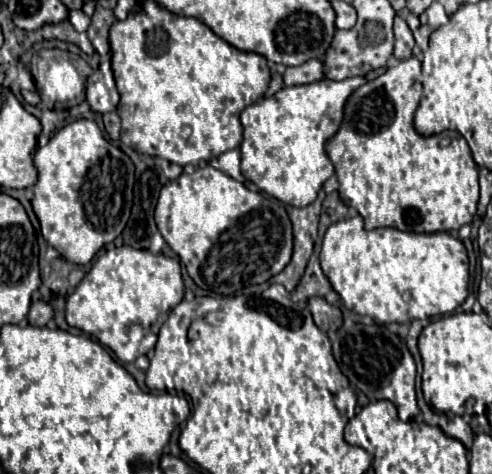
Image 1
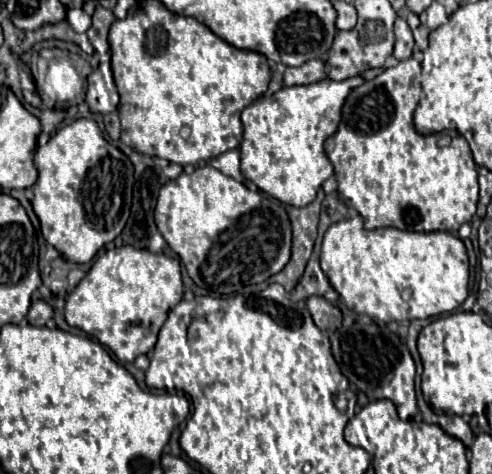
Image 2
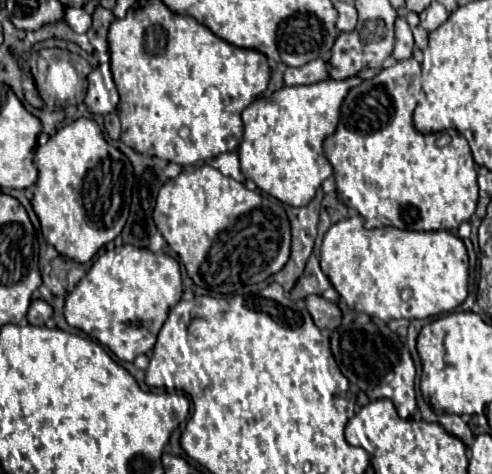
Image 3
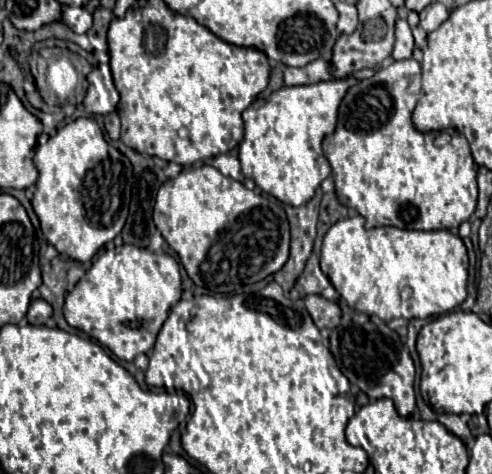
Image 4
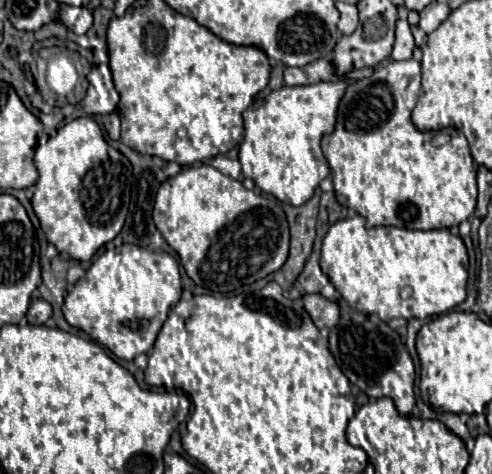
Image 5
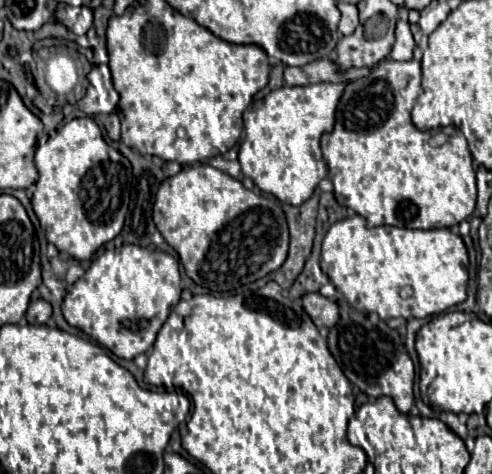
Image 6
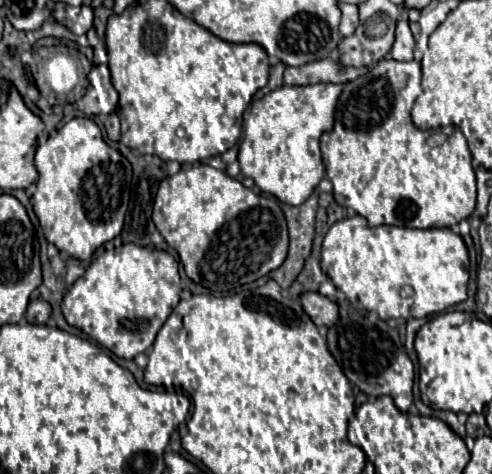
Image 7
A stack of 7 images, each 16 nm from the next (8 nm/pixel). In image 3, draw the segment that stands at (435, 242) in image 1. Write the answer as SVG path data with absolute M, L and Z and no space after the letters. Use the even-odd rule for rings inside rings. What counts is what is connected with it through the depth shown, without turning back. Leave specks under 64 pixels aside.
M354 216L340 220L330 226L322 242L320 268L336 288L336 292L346 300L348 308L376 316L384 322L396 318L432 318L458 308L468 296L468 254L464 242L448 232L414 232L400 228L364 228L364 218Z

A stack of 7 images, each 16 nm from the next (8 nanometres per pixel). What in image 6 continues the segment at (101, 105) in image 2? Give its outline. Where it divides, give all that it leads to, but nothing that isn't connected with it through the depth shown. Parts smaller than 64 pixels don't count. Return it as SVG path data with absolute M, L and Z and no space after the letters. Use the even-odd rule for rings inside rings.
M108 64L93 66L88 74L88 80L90 80L90 86L86 90L86 96L78 102L78 108L88 116L110 114L116 111L119 94L113 86Z

